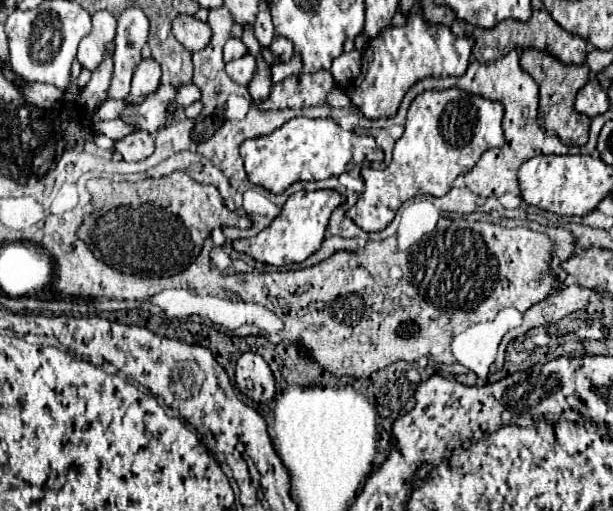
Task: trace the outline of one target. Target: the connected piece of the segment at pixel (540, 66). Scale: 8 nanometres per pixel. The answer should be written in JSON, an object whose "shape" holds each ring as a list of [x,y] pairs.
{"shape":[[[524,49],[520,55],[520,67],[538,83],[540,87],[540,107],[538,107],[538,125],[542,129],[554,131],[564,145],[584,145],[588,141],[590,119],[582,113],[576,113],[574,99],[580,87],[588,83],[588,65],[566,65],[554,55],[538,49]]]}

